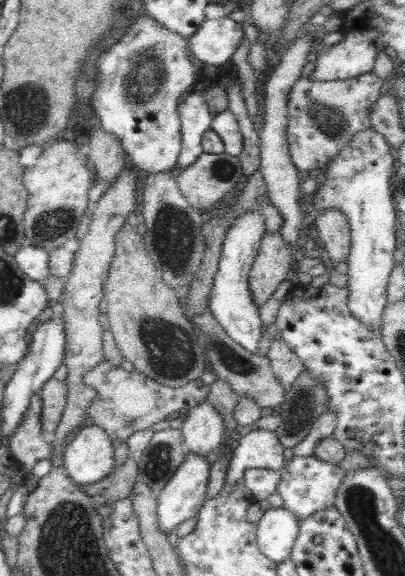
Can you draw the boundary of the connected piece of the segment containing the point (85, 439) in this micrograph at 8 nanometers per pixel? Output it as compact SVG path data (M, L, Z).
M86 424L65 445L63 462L66 474L77 485L84 487L102 481L113 470L113 443L100 426Z

